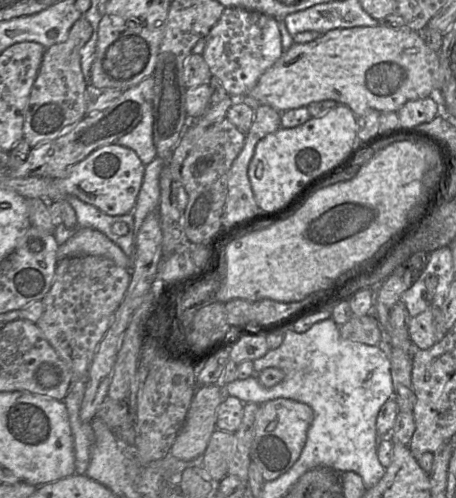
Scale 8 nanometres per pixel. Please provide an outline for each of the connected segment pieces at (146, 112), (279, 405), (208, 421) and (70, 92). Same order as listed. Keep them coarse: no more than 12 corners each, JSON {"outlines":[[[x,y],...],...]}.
{"outlines":[[[152,102],[139,124],[114,144],[135,151],[145,166],[157,157]],[[302,402],[261,404],[251,459],[265,482],[298,460],[313,420]],[[225,384],[198,387],[170,454],[204,455]],[[83,18],[47,48],[25,110],[31,148],[86,114]]]}

